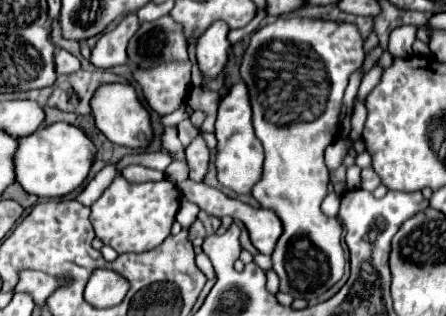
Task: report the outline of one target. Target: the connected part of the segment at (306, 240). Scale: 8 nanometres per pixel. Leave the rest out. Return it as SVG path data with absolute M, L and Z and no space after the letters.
M278 18L274 24L258 28L250 36L250 44L242 56L240 76L250 92L252 124L258 140L264 146L262 178L252 190L252 196L262 208L276 212L284 232L272 252L272 268L280 276L280 290L292 298L318 298L344 274L342 226L338 218L328 218L320 204L328 194L328 170L324 166L324 150L340 136L342 98L350 74L362 66L362 38L354 24L336 24L308 18Z

